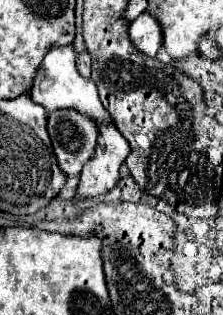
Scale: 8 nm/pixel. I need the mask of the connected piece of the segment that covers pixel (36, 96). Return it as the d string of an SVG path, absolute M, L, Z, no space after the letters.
M55 47L53 51L49 51L45 55L45 59L43 59L39 71L37 71L35 85L33 85L29 95L31 95L31 99L35 103L45 107L47 113L57 111L57 109L75 109L75 111L81 111L81 115L85 113L89 119L93 119L97 127L113 125L111 115L105 111L105 107L99 101L95 83L91 79L79 75L79 71L75 67L75 51L73 51L73 47Z

